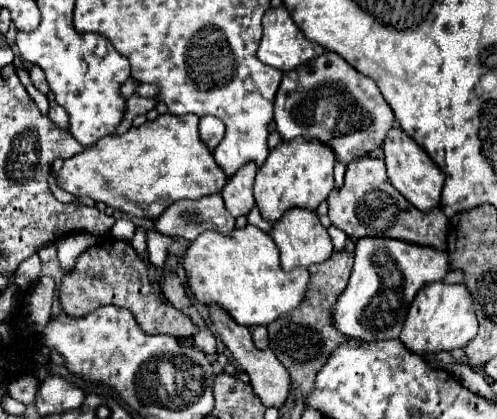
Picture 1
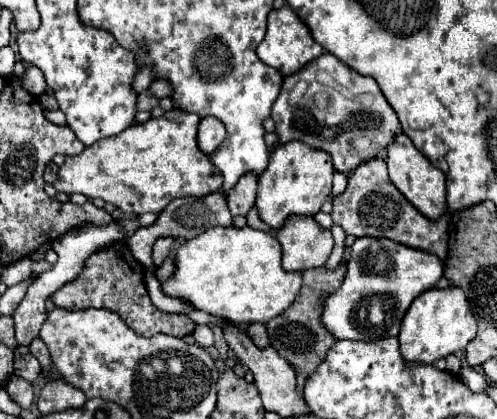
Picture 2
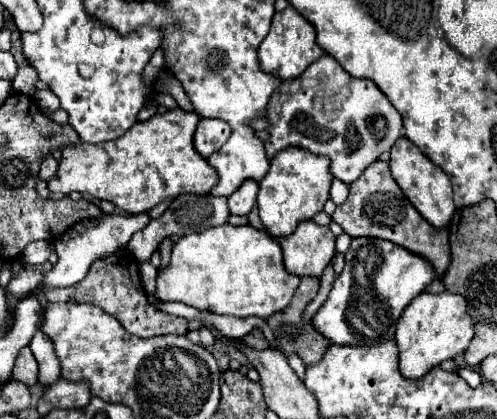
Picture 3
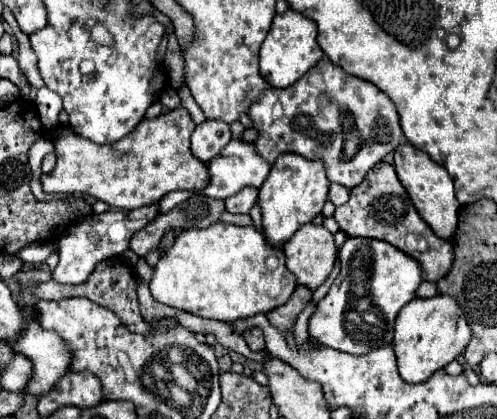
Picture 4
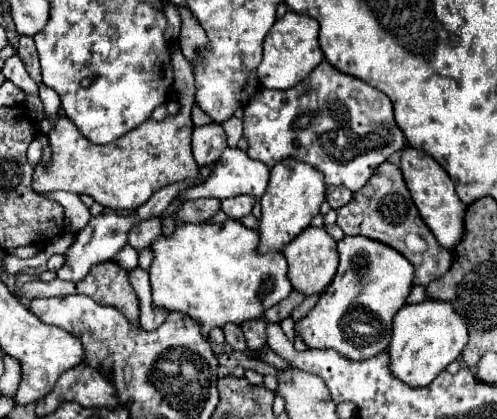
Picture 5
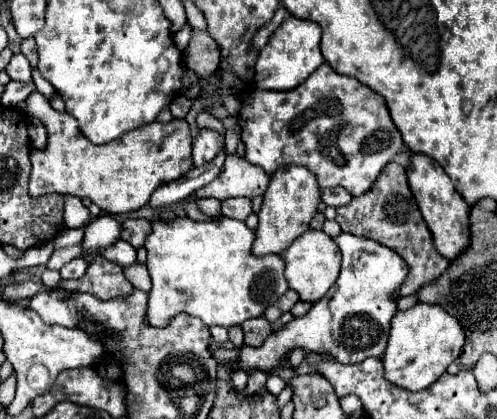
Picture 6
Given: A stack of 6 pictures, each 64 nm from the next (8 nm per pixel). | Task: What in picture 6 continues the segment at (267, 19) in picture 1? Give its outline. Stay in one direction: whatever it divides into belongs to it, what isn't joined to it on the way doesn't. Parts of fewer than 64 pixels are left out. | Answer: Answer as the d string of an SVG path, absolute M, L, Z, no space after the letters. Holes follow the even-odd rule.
M286 18L282 26L270 36L268 44L260 50L260 56L254 66L254 82L260 90L292 90L300 86L322 62L320 54L320 38L322 28L312 20Z

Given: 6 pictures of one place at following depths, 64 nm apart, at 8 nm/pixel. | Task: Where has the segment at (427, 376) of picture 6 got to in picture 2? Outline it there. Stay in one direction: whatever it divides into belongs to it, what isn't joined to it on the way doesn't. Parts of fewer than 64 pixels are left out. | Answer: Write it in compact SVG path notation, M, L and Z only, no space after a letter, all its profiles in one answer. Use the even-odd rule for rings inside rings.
M430 288L410 304L400 326L400 352L408 364L432 364L440 358L456 354L468 346L476 336L476 320L470 312L468 300L460 288Z

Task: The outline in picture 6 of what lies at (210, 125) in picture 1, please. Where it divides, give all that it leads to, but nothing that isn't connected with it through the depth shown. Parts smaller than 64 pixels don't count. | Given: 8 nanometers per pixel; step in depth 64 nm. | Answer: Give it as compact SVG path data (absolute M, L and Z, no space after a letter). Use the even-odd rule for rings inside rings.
M202 128L200 134L194 140L194 146L192 146L194 166L208 164L222 146L224 146L224 138L218 132L208 130L208 128Z

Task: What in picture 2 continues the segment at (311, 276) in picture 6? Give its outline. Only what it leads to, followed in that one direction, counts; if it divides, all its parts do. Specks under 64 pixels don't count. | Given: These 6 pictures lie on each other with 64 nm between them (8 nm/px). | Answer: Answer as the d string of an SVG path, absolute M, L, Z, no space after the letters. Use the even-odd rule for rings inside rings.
M312 216L288 218L276 238L282 244L282 266L288 272L322 268L334 248L330 230L318 226Z

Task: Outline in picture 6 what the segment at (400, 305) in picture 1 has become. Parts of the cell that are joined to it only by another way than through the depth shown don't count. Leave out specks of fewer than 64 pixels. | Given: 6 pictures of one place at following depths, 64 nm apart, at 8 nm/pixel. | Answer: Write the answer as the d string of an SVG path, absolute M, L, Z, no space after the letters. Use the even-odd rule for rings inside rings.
M340 232L334 242L342 252L342 272L336 284L320 302L312 304L304 316L292 318L286 326L272 332L262 346L242 346L238 358L226 362L232 372L242 370L252 374L260 370L268 374L272 368L278 368L282 360L288 358L296 348L304 350L306 354L328 354L342 364L360 364L366 358L380 358L384 354L390 320L396 314L396 300L392 300L392 292L404 282L408 268L396 252L374 240Z

